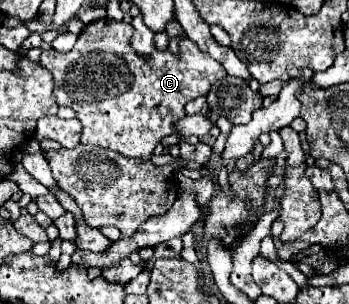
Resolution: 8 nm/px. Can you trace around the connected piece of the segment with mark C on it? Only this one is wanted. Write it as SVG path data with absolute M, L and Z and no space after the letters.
M98 19L90 25L86 25L86 31L78 35L76 45L68 53L58 53L54 49L42 51L40 65L46 67L54 75L56 85L56 101L58 105L68 105L76 111L78 121L82 123L82 143L106 147L112 151L118 151L124 157L140 157L150 159L154 147L168 135L176 133L174 123L182 117L186 117L184 105L200 95L208 95L212 83L218 79L228 77L224 67L212 59L208 53L200 51L196 43L190 39L180 41L180 57L174 57L170 49L160 51L156 49L150 59L142 59L134 53L130 45L130 37L134 33L134 27L124 21L112 21L112 19Z

